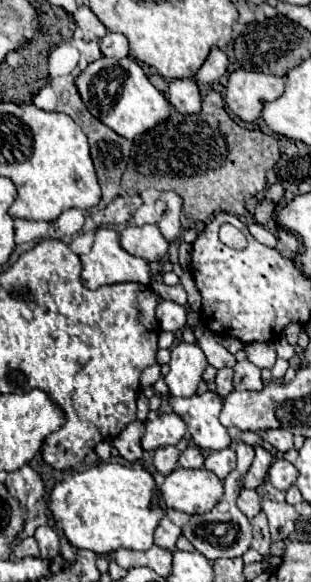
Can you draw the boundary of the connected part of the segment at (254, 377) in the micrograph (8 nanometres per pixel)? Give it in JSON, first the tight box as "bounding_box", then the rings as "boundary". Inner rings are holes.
{"bounding_box":[233,358,265,390],"boundary":[[[247,358],[235,364],[235,378],[233,378],[233,388],[235,390],[261,390],[265,386],[261,378],[261,370],[253,366]]]}

